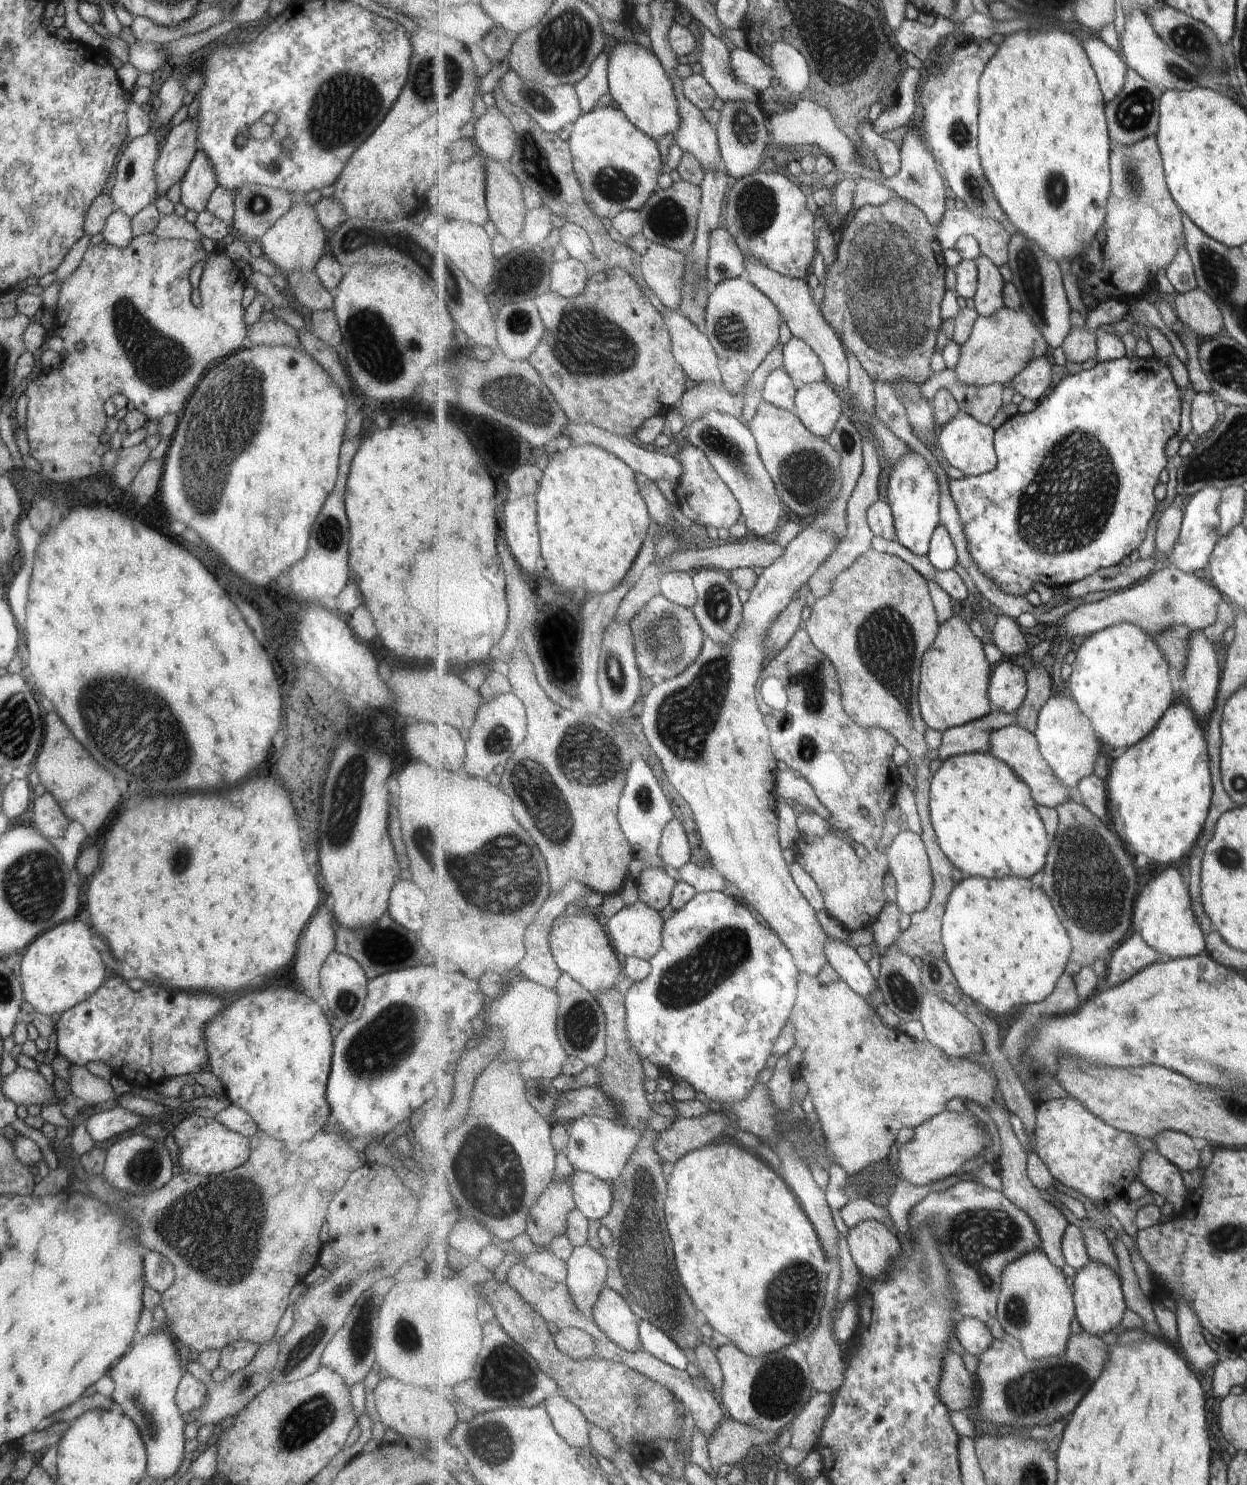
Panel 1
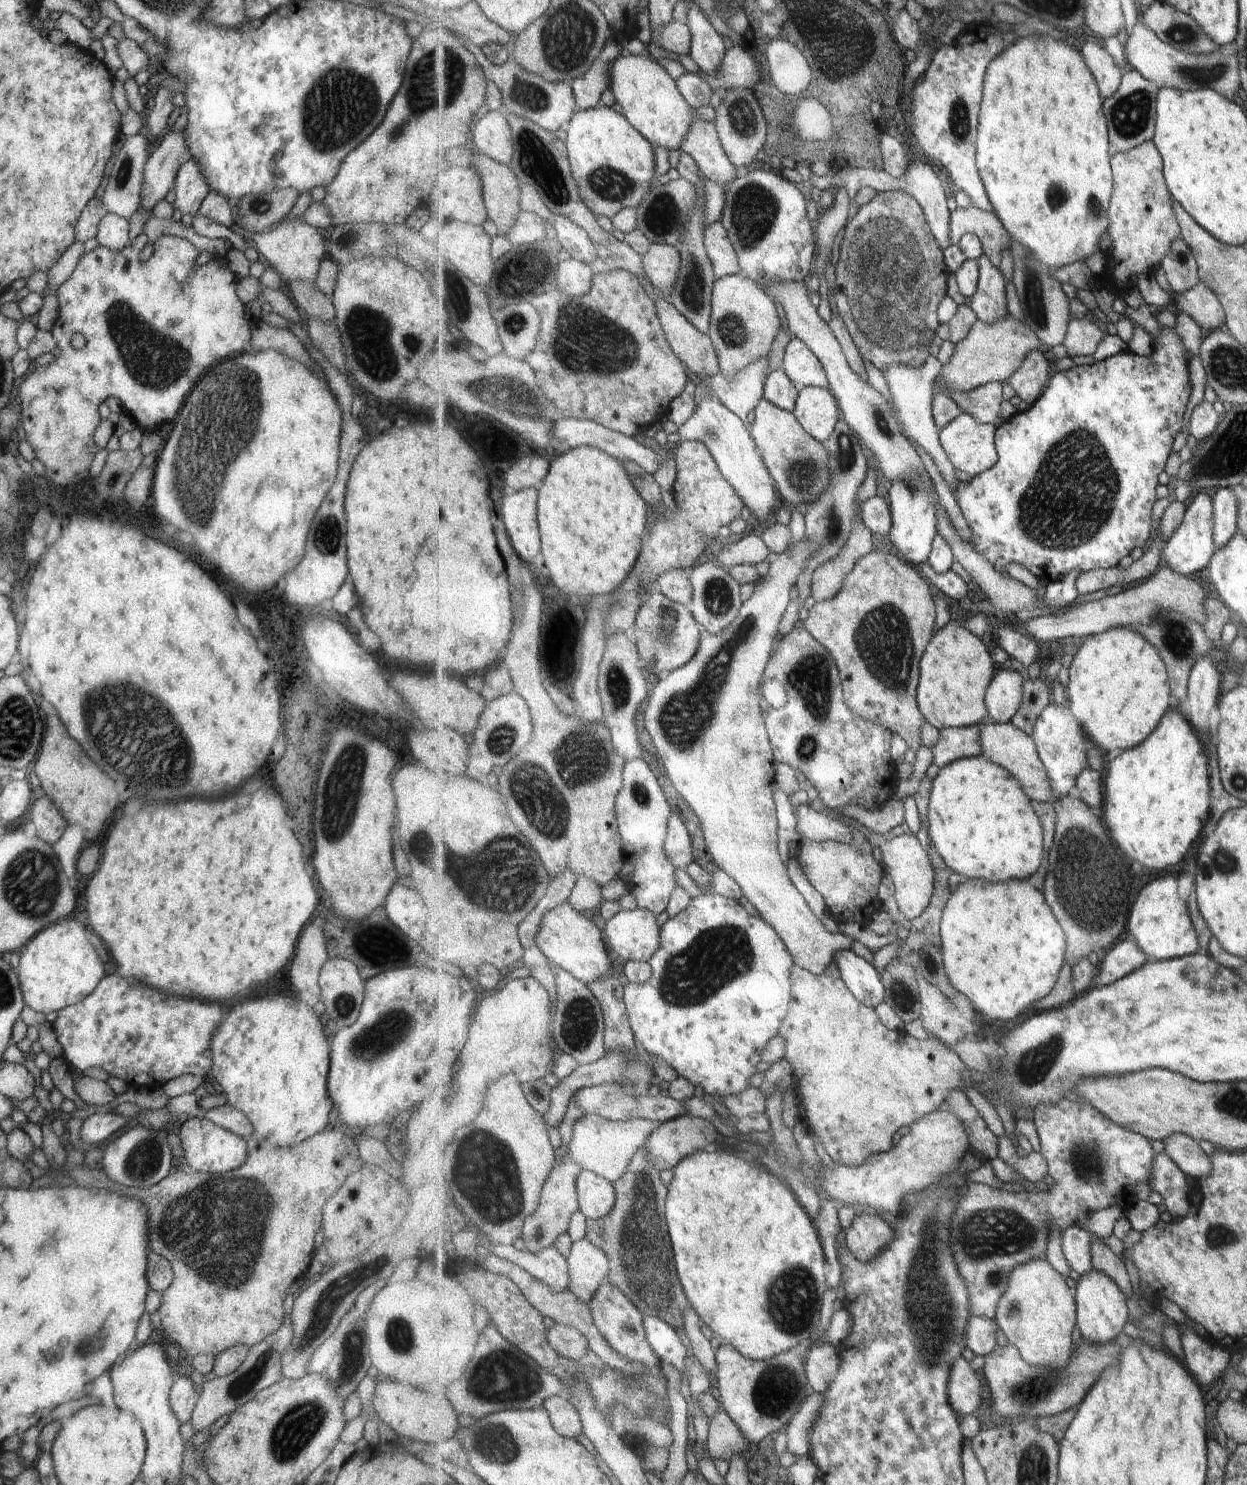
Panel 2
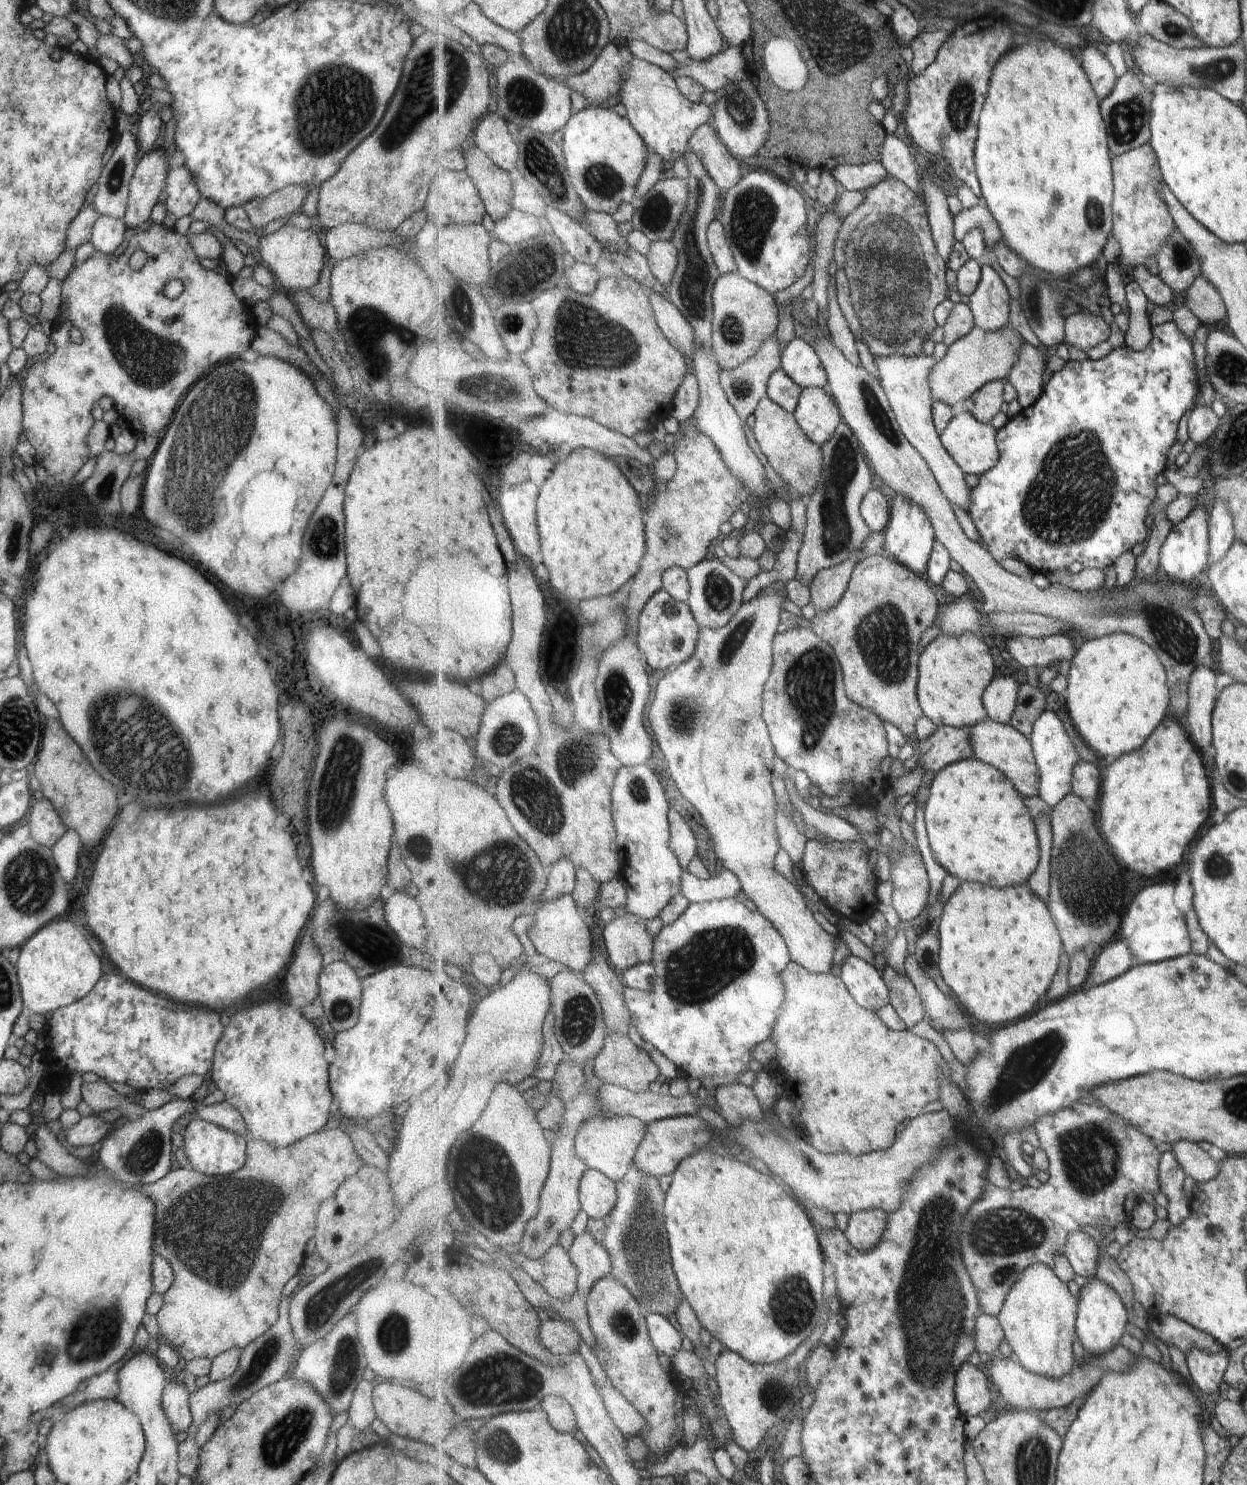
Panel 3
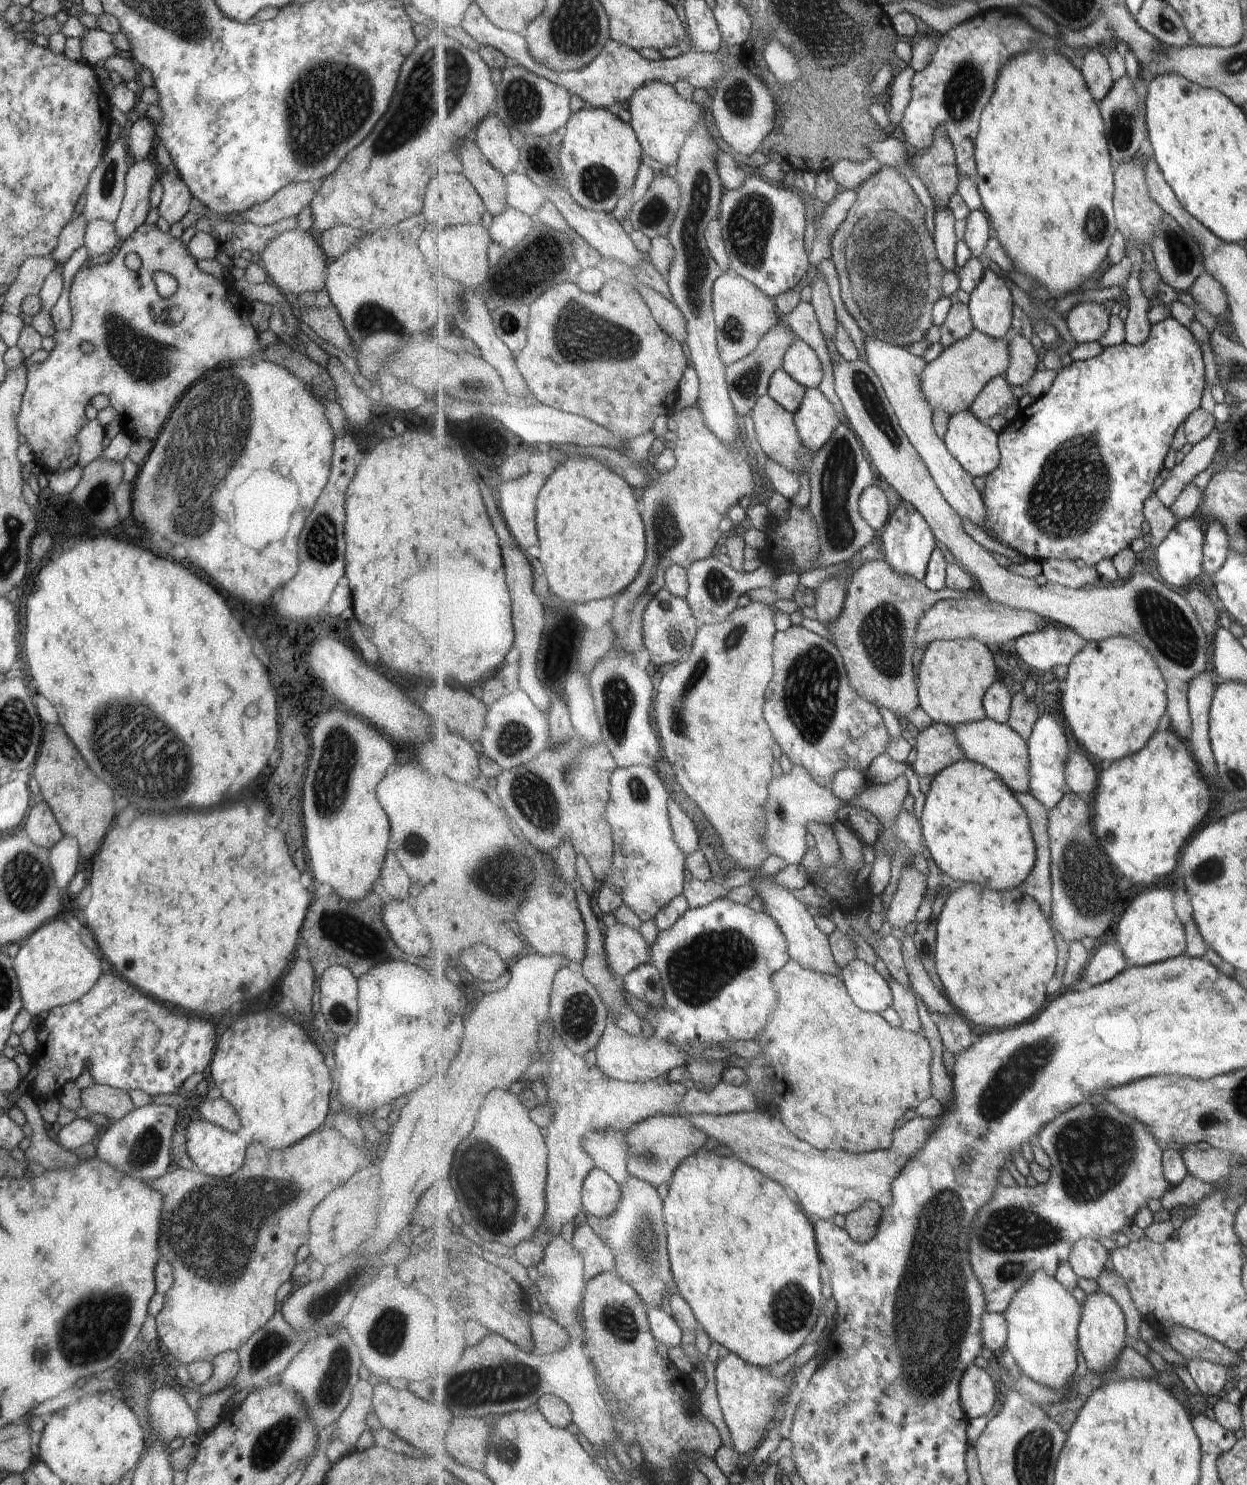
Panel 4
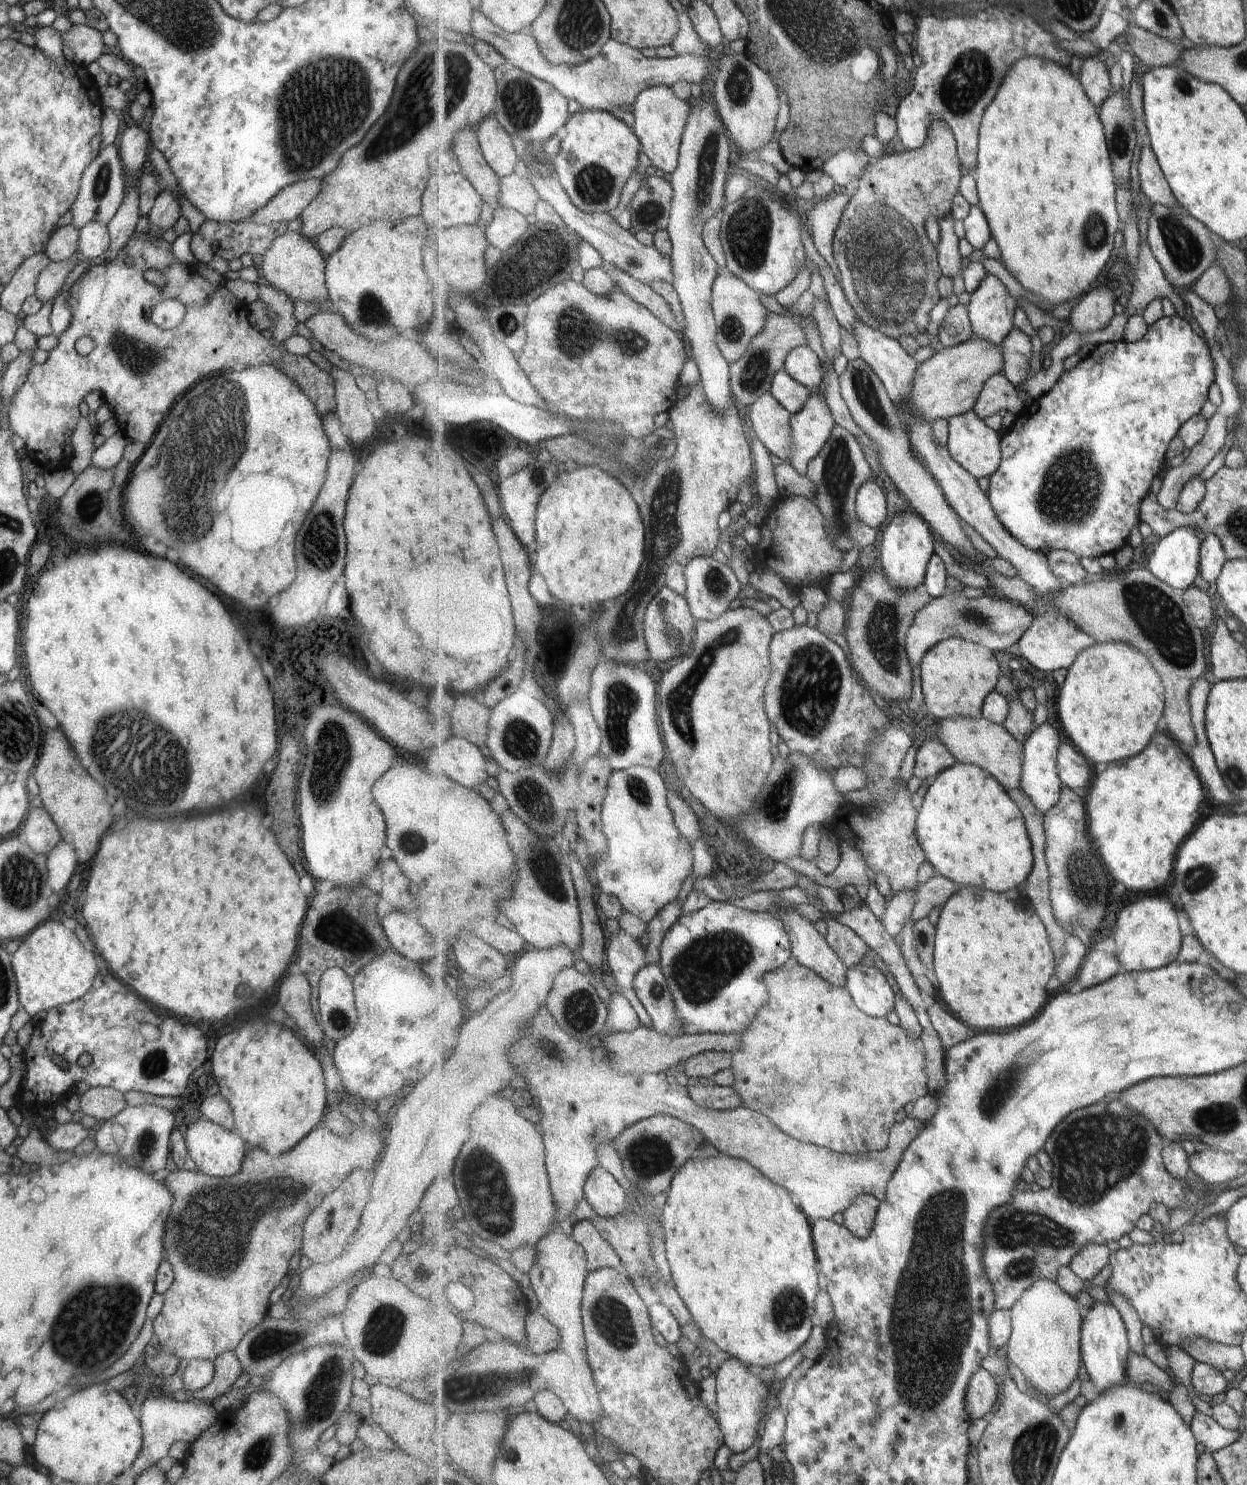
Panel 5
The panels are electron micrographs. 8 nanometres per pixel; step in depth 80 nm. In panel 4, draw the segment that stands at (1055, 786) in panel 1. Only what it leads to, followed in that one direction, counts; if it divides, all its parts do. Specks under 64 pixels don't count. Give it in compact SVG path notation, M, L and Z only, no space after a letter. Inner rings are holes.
M987 717L985 720L965 723L953 727L960 747L967 759L988 766L1004 778L1004 781L1017 793L1031 793L1030 765L1032 764L1028 741L1026 741L1009 723L1000 723Z

